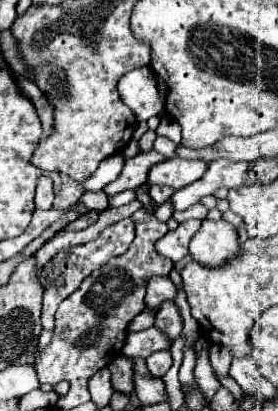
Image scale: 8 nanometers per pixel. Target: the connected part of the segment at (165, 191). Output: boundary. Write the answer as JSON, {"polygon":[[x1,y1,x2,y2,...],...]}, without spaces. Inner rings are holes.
{"polygon":[[152,185,152,187,150,187,150,197,152,197,158,205,162,205,166,199,170,199,172,193,174,193,172,187,162,187,162,185]]}

